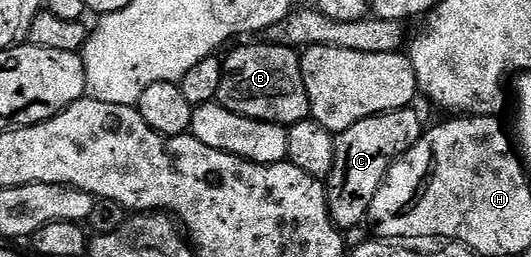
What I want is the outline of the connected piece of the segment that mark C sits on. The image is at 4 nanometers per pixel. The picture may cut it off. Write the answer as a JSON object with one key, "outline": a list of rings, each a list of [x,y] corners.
{"outline":[[[410,106],[385,112],[382,116],[363,118],[363,122],[355,122],[355,126],[336,137],[335,162],[327,177],[329,213],[336,228],[346,230],[366,223],[371,202],[375,202],[375,194],[379,194],[379,186],[383,186],[389,167],[398,156],[419,142],[423,125],[415,109]]]}

